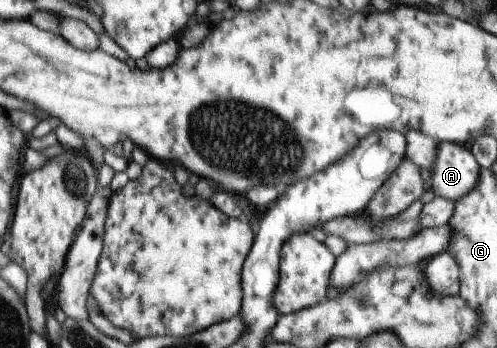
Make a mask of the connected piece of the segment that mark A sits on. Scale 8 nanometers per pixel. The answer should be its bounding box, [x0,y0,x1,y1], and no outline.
[425,142,479,203]

